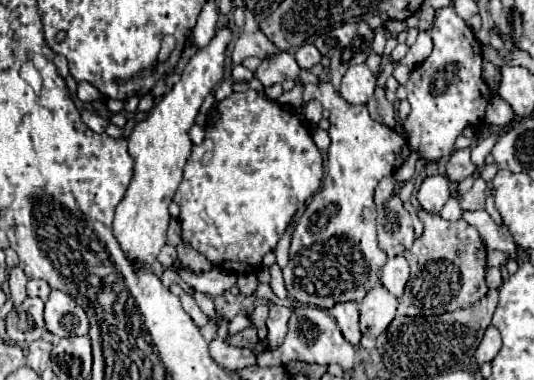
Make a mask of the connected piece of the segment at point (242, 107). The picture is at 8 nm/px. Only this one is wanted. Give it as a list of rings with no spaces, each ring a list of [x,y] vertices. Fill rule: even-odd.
[[[248,89],[244,93],[232,93],[230,97],[222,99],[222,101],[216,101],[212,111],[218,111],[218,119],[216,121],[208,121],[206,123],[206,137],[202,141],[202,145],[194,145],[192,147],[192,155],[184,167],[184,179],[178,187],[180,191],[180,223],[182,223],[182,239],[184,243],[192,245],[198,253],[202,253],[212,265],[216,267],[222,267],[226,271],[234,271],[238,275],[242,273],[248,273],[248,271],[256,271],[260,265],[262,265],[262,257],[276,247],[276,243],[280,241],[284,229],[288,227],[288,223],[292,221],[292,217],[296,215],[296,211],[306,203],[306,199],[310,199],[316,189],[320,187],[320,181],[322,181],[322,175],[324,175],[324,169],[322,169],[322,155],[316,147],[316,143],[312,141],[312,135],[310,131],[304,127],[304,123],[298,119],[296,113],[280,107],[276,101],[268,101],[268,99],[262,99],[254,89]]]

